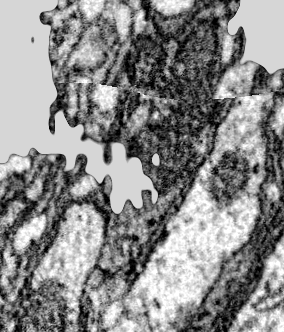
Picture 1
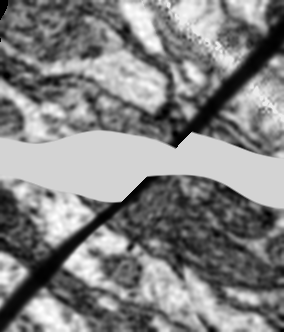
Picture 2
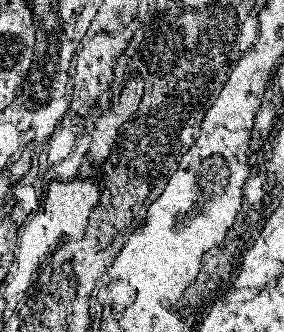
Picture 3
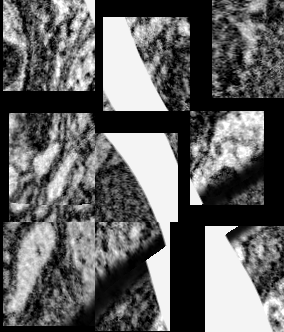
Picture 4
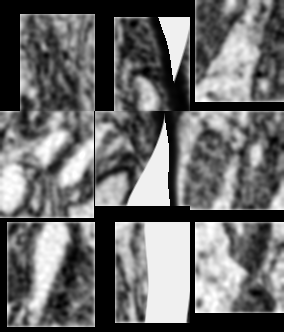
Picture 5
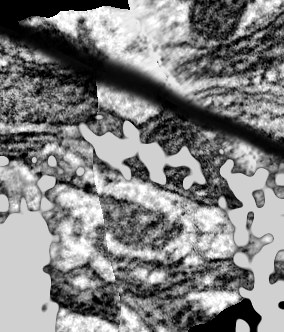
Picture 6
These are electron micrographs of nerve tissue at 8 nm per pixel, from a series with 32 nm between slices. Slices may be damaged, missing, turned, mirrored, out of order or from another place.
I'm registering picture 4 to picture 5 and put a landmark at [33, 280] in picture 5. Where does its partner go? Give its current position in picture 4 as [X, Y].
[16, 278]

